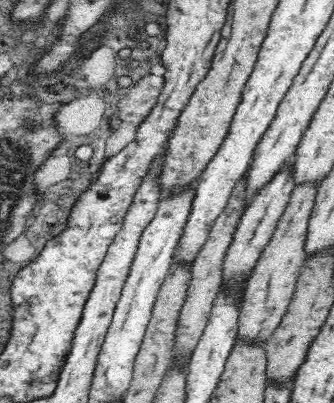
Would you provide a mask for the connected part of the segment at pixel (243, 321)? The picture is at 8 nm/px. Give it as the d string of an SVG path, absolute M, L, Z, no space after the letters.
M312 181L301 182L293 188L288 206L279 218L272 238L264 247L246 282L237 338L265 343L286 314L296 290L300 270L307 257L305 242L308 238L308 222L312 208L316 204L316 192L318 184Z

